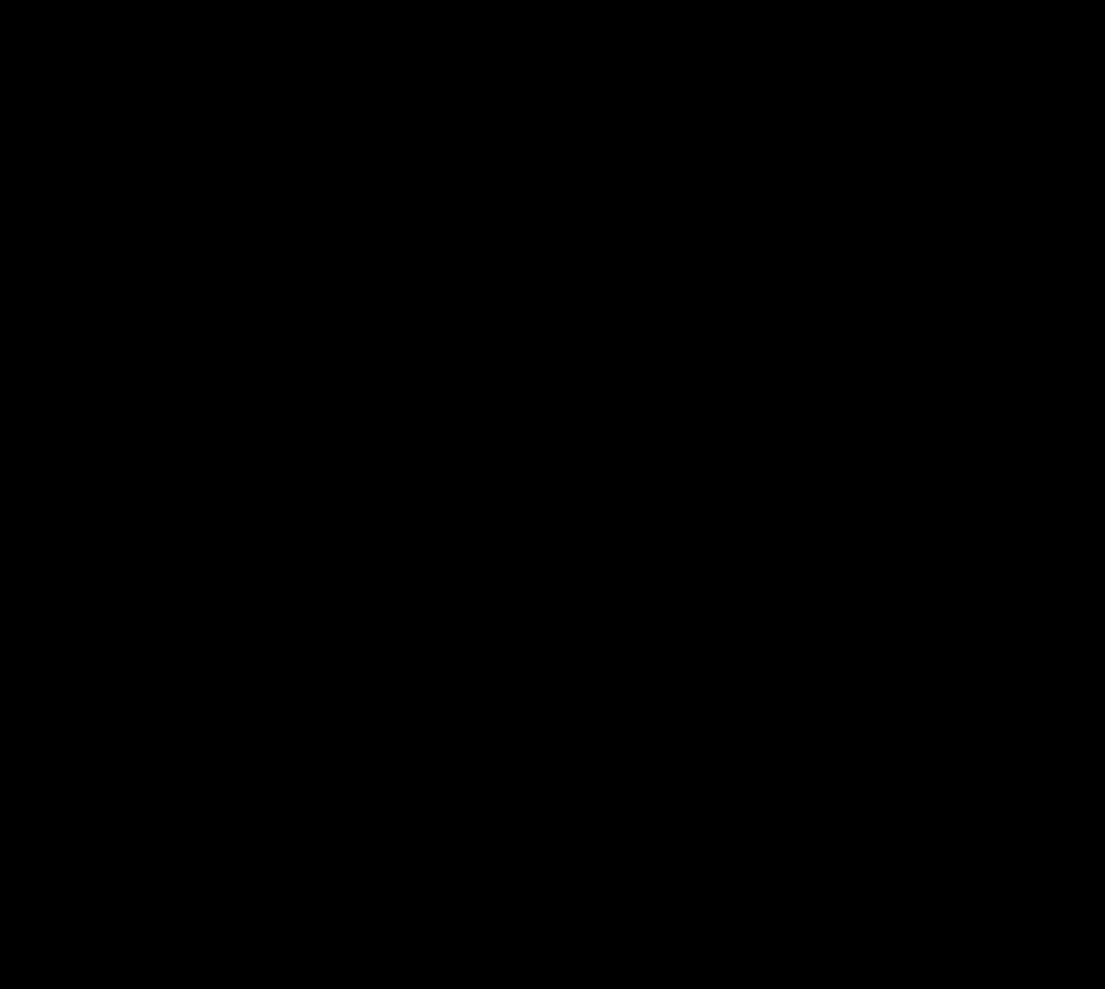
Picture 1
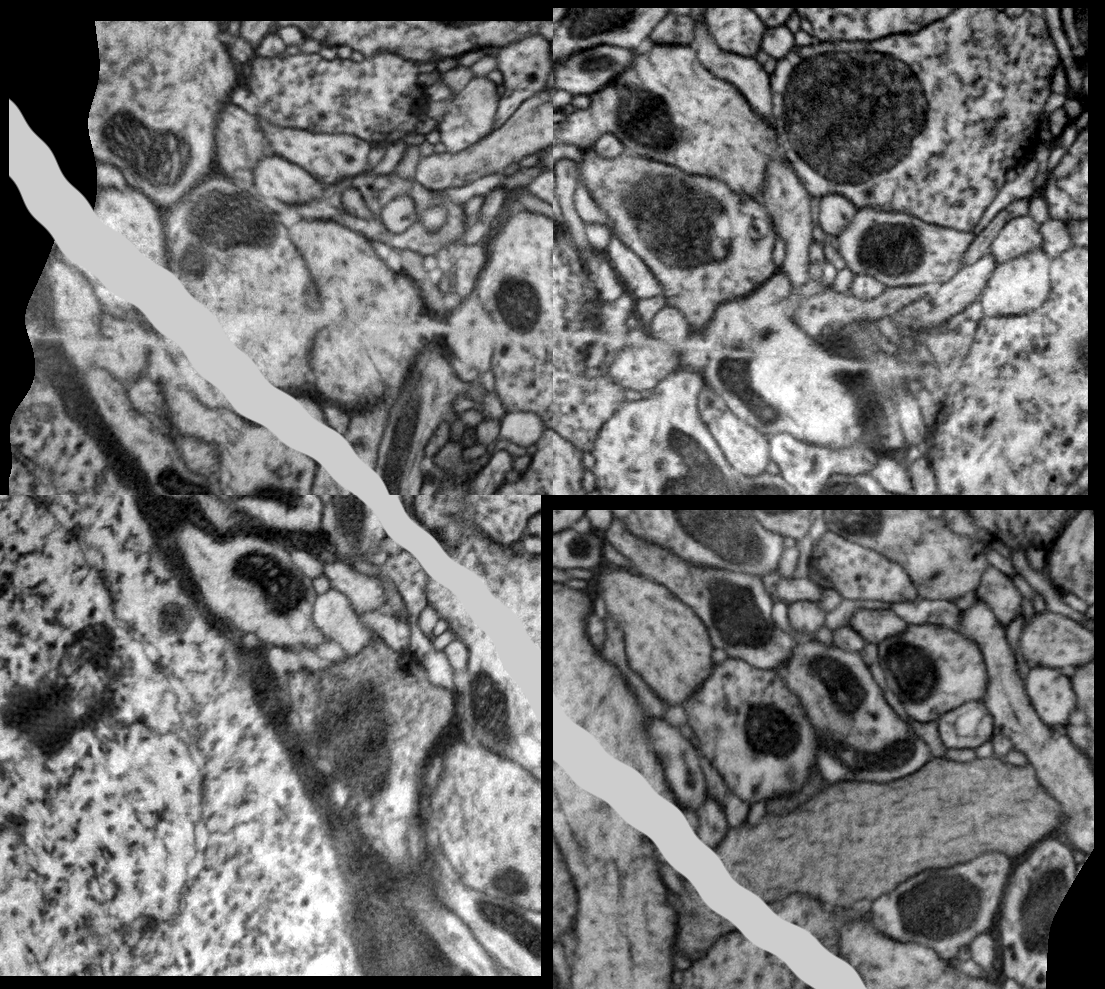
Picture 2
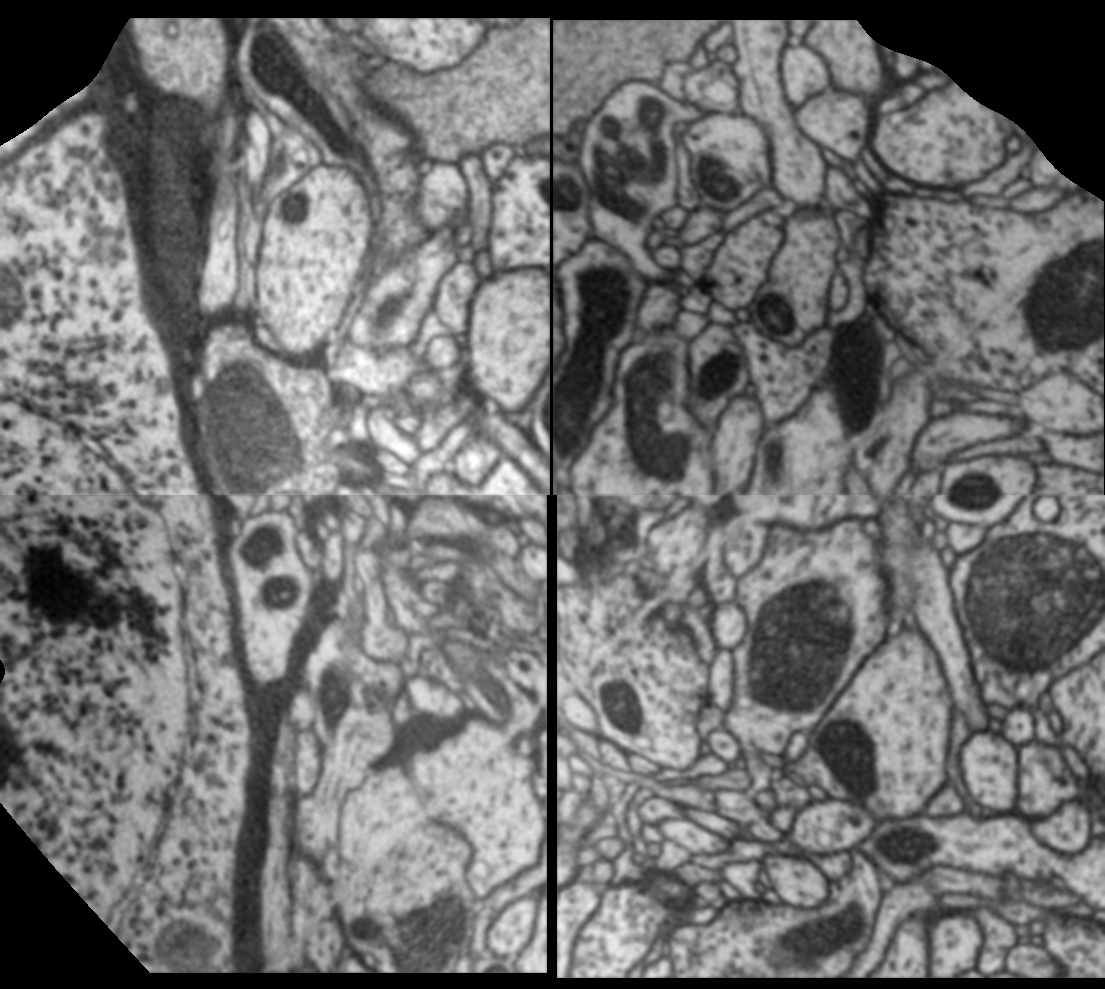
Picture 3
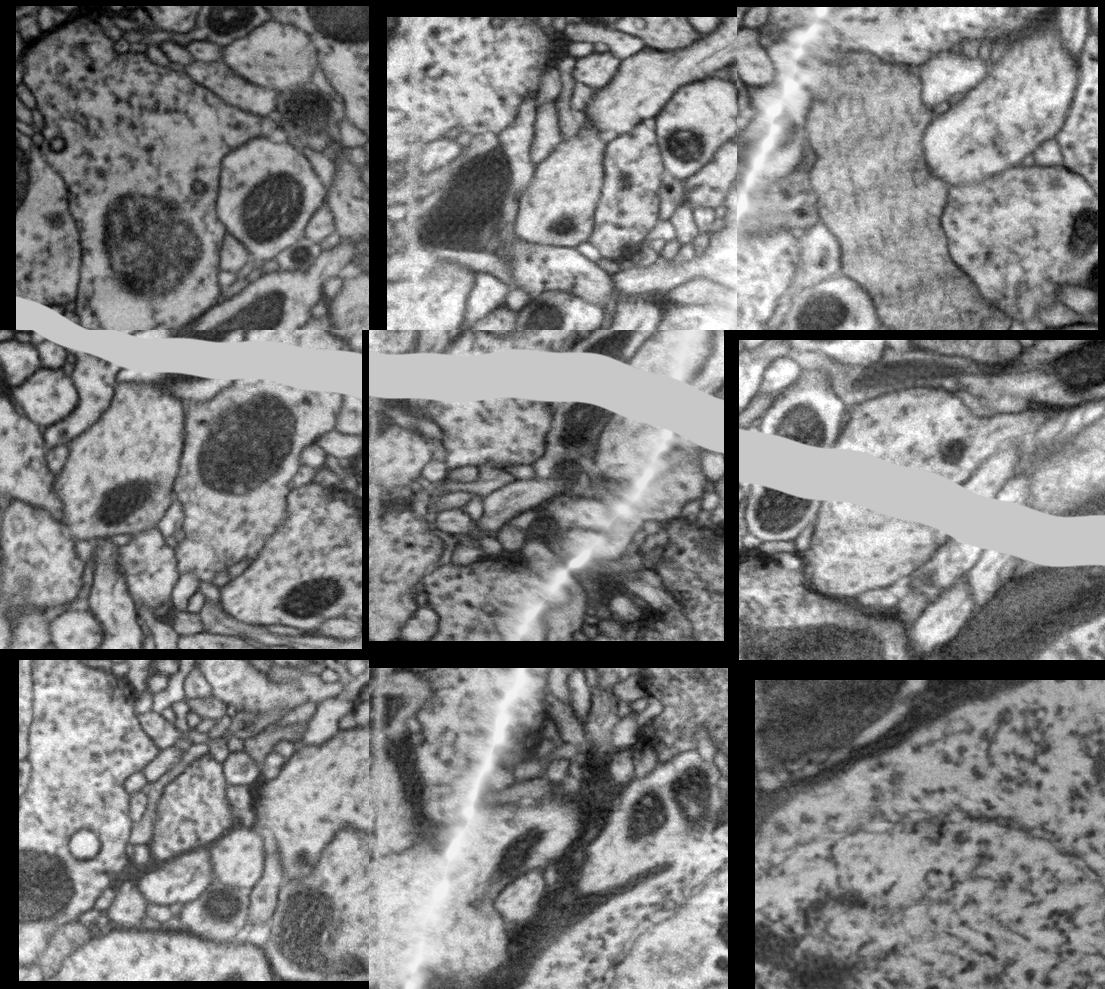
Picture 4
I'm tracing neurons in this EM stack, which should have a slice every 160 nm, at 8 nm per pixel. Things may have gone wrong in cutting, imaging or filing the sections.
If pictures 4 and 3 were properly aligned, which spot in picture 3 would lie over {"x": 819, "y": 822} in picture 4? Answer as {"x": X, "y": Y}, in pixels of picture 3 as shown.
{"x": 168, "y": 505}

